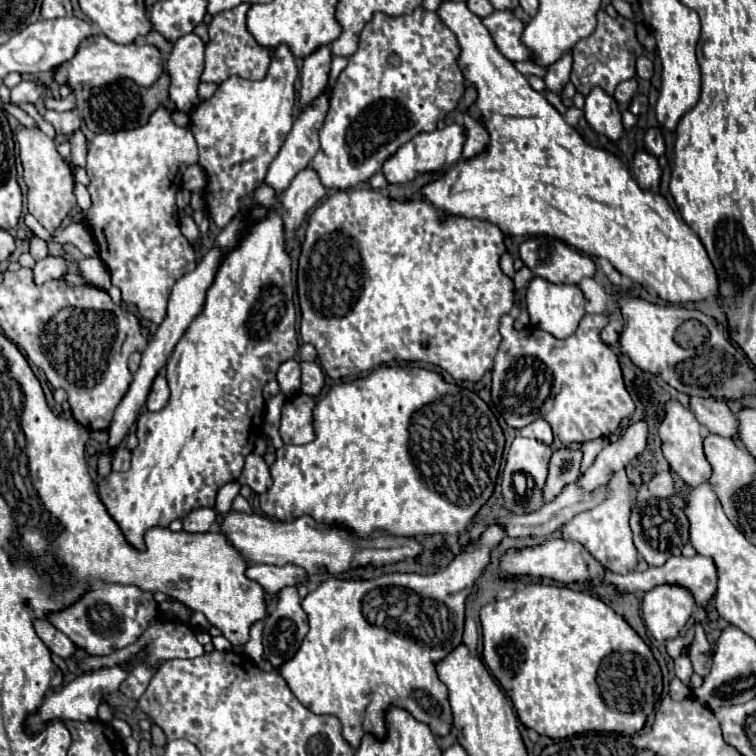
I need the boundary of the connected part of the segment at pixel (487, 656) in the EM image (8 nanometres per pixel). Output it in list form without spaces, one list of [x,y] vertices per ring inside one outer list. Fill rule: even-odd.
[[[528,584],[522,590],[514,592],[506,600],[496,600],[496,602],[486,604],[480,610],[480,622],[482,622],[482,636],[484,636],[484,650],[482,650],[484,664],[488,666],[488,670],[494,674],[494,678],[500,682],[500,686],[510,696],[516,712],[518,712],[520,722],[526,728],[532,728],[538,734],[546,734],[552,740],[562,740],[562,738],[582,734],[582,732],[636,734],[638,730],[642,730],[648,714],[654,710],[656,700],[662,694],[662,674],[660,674],[658,662],[652,656],[646,642],[628,626],[628,622],[622,616],[618,616],[602,600],[598,600],[598,598],[586,594],[586,592],[576,592],[576,590],[570,590],[570,588],[558,588],[558,586],[548,586],[548,584]]]

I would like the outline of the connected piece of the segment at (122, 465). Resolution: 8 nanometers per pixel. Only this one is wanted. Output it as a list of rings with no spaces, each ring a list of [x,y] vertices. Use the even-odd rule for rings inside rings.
[[[118,446],[114,452],[114,460],[112,460],[112,470],[116,472],[124,472],[130,468],[130,450],[126,446]]]

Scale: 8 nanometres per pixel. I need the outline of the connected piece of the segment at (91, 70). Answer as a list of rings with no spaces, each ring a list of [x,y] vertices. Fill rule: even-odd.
[[[102,34],[86,38],[78,52],[74,54],[68,64],[68,74],[66,74],[66,84],[76,92],[76,90],[90,90],[94,86],[104,86],[108,82],[114,82],[116,78],[132,78],[134,82],[140,82],[140,86],[152,86],[158,76],[164,70],[164,62],[160,58],[160,52],[154,46],[136,46],[136,44],[116,44]]]

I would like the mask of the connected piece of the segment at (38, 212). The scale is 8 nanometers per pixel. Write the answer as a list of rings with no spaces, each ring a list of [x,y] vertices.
[[[20,128],[16,132],[16,140],[20,144],[20,160],[24,168],[24,182],[28,186],[28,212],[36,216],[36,220],[46,230],[56,230],[62,220],[68,216],[72,206],[76,206],[74,198],[74,178],[70,166],[56,152],[56,142],[50,140],[40,130]]]

